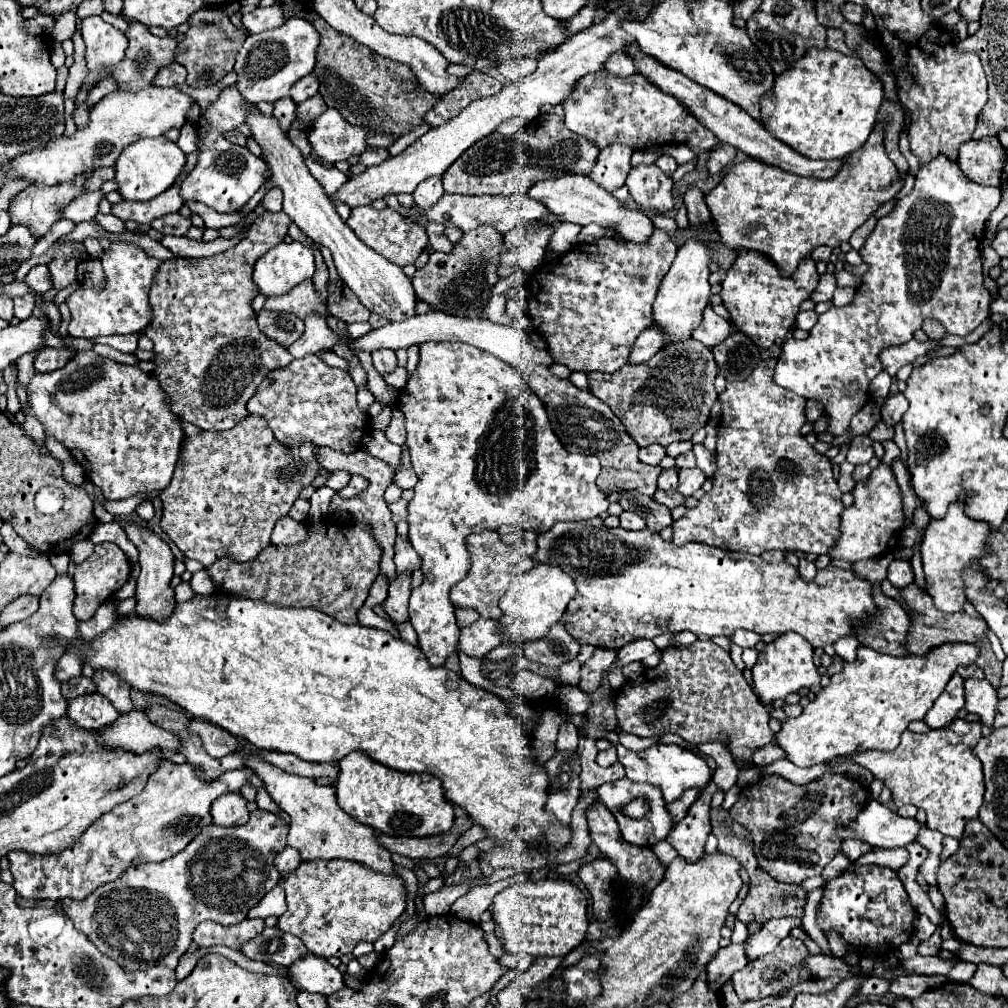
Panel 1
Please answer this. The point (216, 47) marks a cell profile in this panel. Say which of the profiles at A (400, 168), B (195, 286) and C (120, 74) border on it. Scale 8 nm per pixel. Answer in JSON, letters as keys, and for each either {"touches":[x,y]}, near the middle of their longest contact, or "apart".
{"A":"apart","B":"apart","C":{"touches":[175,51]}}

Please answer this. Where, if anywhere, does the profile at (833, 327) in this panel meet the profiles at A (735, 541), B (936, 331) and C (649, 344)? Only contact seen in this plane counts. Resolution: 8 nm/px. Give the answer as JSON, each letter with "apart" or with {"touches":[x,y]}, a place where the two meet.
{"A":{"touches":[783,387]},"B":{"touches":[938,321]},"C":"apart"}

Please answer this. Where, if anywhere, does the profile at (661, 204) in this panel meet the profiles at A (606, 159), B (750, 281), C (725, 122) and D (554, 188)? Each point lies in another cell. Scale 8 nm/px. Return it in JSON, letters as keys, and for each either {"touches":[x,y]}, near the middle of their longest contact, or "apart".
{"A":{"touches":[627,175]},"B":"apart","C":"apart","D":{"touches":[642,210]}}

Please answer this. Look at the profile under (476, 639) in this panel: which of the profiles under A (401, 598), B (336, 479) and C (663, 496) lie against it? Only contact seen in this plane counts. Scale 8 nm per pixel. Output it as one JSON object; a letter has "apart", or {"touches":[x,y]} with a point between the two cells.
{"A":"apart","B":"apart","C":"apart"}

